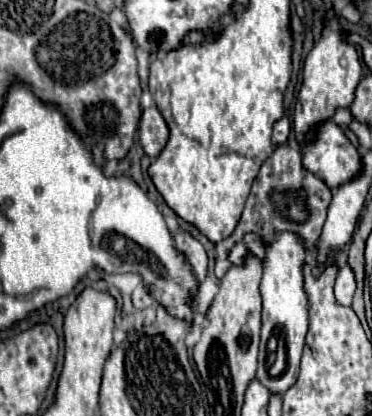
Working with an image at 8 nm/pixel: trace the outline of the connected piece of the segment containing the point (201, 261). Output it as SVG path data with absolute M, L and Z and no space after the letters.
M181 230L175 236L175 246L177 246L177 252L181 252L185 256L185 260L191 264L193 274L197 278L197 286L201 286L207 276L207 254L205 254L203 246L193 236L189 236L187 232L181 232Z

